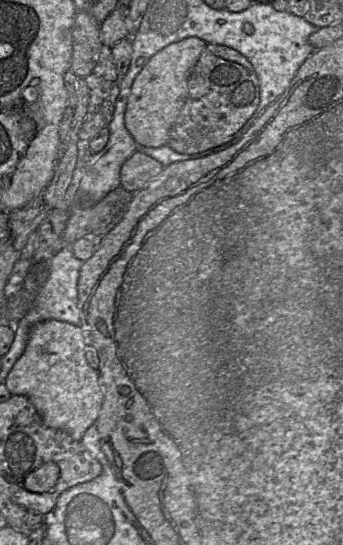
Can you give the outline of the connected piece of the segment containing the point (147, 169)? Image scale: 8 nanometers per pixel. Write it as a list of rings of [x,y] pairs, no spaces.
[[[136,150],[123,164],[121,186],[131,193],[144,189],[163,171],[164,166],[156,159]]]

